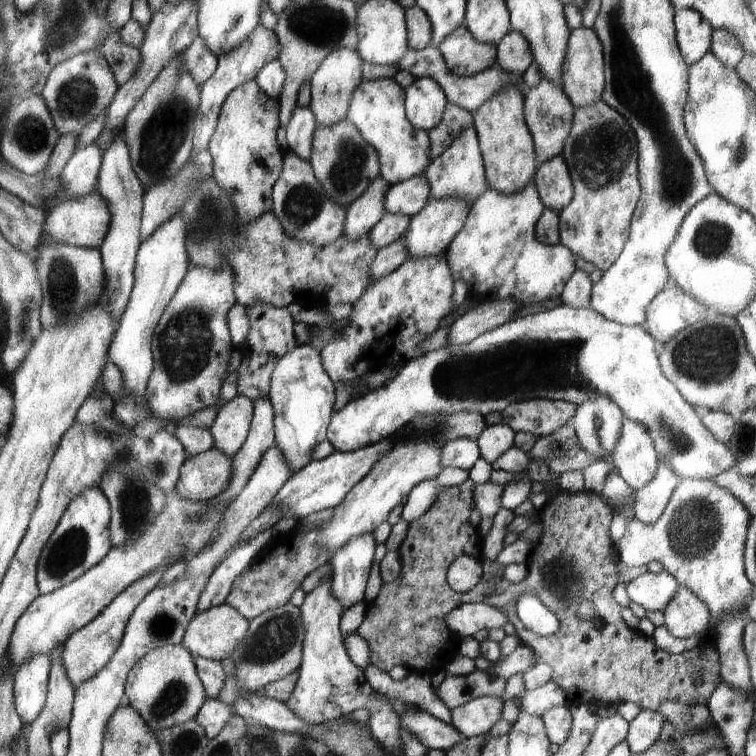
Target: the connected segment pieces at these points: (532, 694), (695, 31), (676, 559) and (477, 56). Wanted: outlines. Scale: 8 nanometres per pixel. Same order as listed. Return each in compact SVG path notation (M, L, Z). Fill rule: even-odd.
M550 680L534 690L525 690L520 695L519 712L540 717L553 706L566 704L565 699L563 689Z
M676 10L676 29L685 61L690 65L700 61L710 50L710 38L713 38L708 21L697 10Z
M683 478L674 489L664 512L656 519L656 522L646 525L634 519L626 528L624 536L618 540L618 556L622 559L623 564L628 568L636 568L649 565L652 561L660 562L664 566L664 571L673 575L680 585L688 586L690 590L694 591L694 594L697 594L698 598L701 598L702 602L709 606L713 616L713 624L706 637L696 635L688 638L676 638L670 634L666 625L657 626L651 637L654 642L658 642L658 646L662 646L662 650L679 654L704 642L711 642L712 645L716 645L717 627L715 624L721 621L726 614L746 613L754 589L754 586L746 577L743 561L746 534L749 530L751 518L752 516L746 510L744 504L729 490L721 487L712 479Z
M464 24L450 33L437 49L448 69L459 77L474 76L497 66L497 45L478 42Z

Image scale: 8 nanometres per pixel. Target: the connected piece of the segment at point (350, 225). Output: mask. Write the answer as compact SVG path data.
M381 176L369 186L369 190L362 194L358 200L354 200L353 204L346 208L348 216L345 218L345 232L344 236L350 240L360 240L364 238L369 232L381 222L385 217L385 195L386 190L389 190L390 184L384 182Z

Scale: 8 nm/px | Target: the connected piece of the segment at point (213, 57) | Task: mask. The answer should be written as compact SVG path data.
M204 35L192 43L192 46L184 52L187 65L190 67L198 84L206 84L219 69L219 54L212 50L209 40Z

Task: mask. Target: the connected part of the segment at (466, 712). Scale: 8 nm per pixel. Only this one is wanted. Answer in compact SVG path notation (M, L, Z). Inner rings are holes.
M491 696L473 698L466 705L452 709L452 726L465 737L490 734L494 724L502 718L503 700Z

